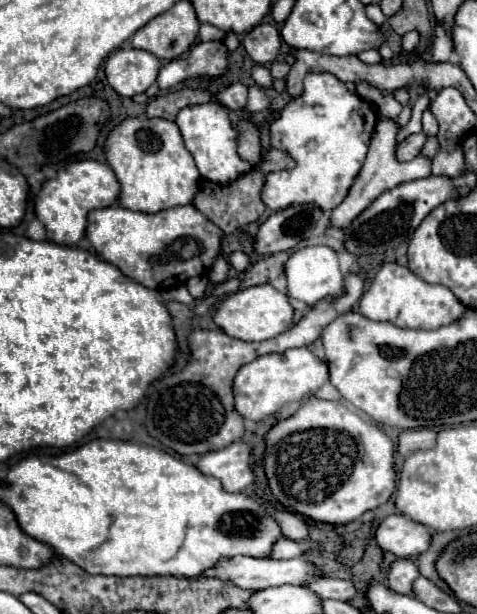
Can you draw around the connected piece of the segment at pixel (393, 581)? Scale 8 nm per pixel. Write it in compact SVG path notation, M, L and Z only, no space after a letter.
M399 558L399 560L391 562L391 566L385 574L385 580L391 590L395 590L399 594L411 594L411 582L417 576L419 576L419 572L417 572L417 566L413 564L413 560Z

